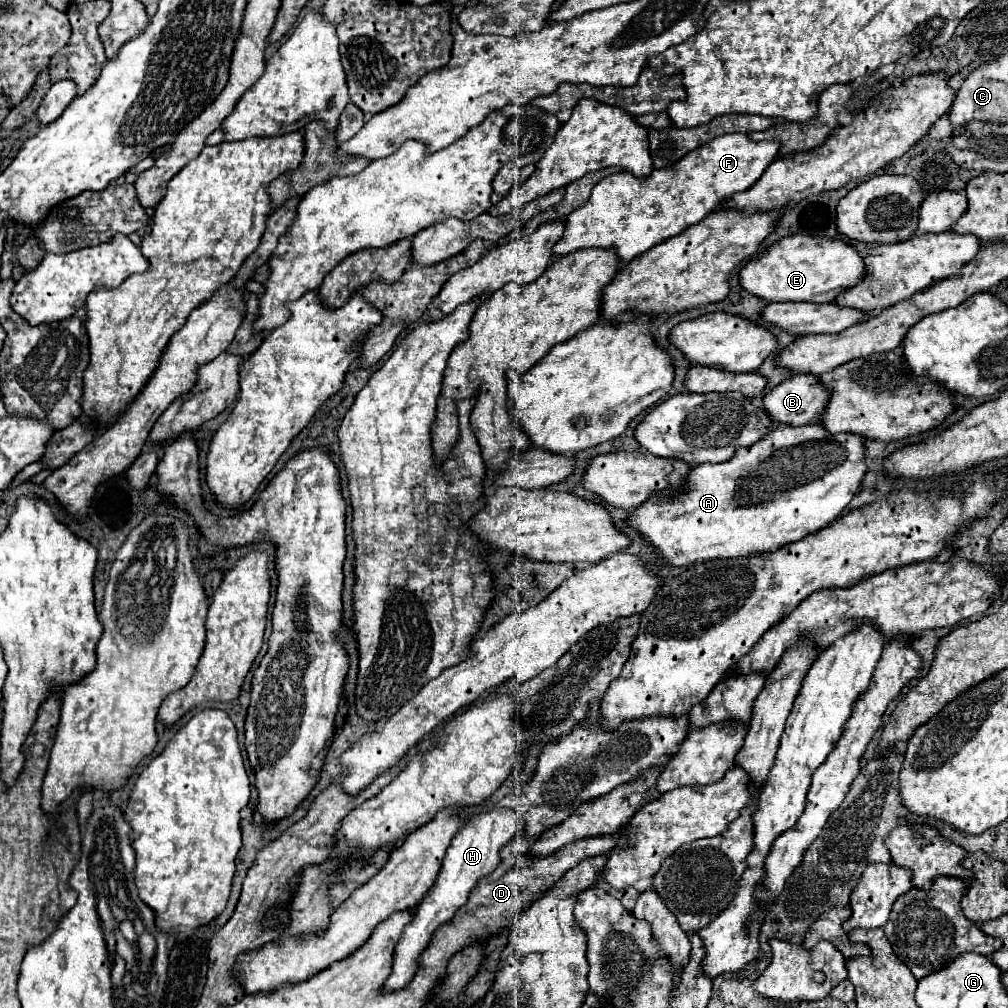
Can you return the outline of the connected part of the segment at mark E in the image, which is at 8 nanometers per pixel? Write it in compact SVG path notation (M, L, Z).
M792 235L776 241L740 271L740 285L766 301L812 301L830 303L838 293L858 285L866 275L866 265L858 251L840 239Z

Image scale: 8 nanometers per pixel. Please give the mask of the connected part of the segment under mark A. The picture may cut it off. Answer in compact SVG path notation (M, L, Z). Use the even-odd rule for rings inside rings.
M808 423L808 425L798 425L798 427L782 427L778 425L774 431L770 431L766 437L762 437L758 443L750 445L750 447L738 447L734 459L728 459L726 463L702 463L698 467L694 467L688 475L688 483L686 483L686 491L682 491L680 495L662 495L656 499L646 501L642 507L638 507L636 511L630 513L628 523L638 527L638 531L646 537L646 541L650 541L656 547L656 555L658 559L662 559L664 563L682 567L682 565L692 565L692 563L702 563L702 561L710 561L710 559L726 559L726 557L742 557L742 555L758 555L758 553L766 553L766 551L774 551L786 543L794 543L826 525L830 525L834 519L840 517L840 513L844 511L844 507L858 495L862 479L866 475L866 449L864 443L868 439L862 439L862 435L846 435L846 433L838 433L838 435L830 435L820 423ZM740 499L752 499L752 503L742 505Z

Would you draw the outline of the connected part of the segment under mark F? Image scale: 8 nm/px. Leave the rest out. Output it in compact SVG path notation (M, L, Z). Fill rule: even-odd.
M732 133L732 135L720 135L718 139L712 139L710 143L690 151L678 163L674 163L670 167L654 169L652 175L648 175L648 177L634 179L634 175L624 173L624 171L608 175L592 189L588 203L584 207L574 209L568 215L568 219L564 223L564 227L566 227L564 235L554 245L554 255L562 257L572 251L586 249L586 247L600 247L600 249L612 247L620 259L620 267L624 267L636 255L652 249L660 241L666 241L678 233L682 233L686 227L702 221L708 213L712 213L716 207L720 207L724 201L728 201L734 193L750 189L762 177L766 167L778 157L778 151L780 151L780 143L776 143L776 141L756 143L742 133Z

